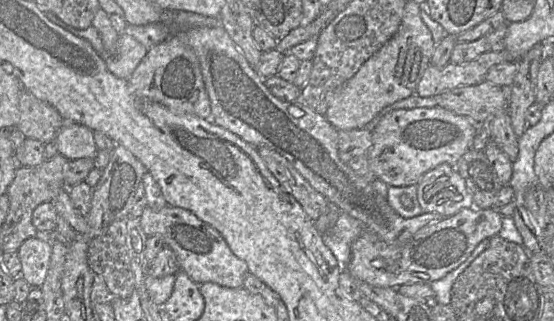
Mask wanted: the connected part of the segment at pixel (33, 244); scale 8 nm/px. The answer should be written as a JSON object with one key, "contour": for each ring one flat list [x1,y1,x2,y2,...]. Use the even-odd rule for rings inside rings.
{"contour":[[31,237,21,244,17,252,21,262,21,276,31,287,40,288,51,260,51,242]]}

